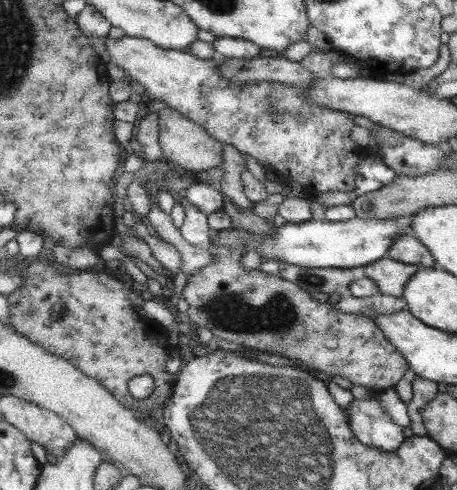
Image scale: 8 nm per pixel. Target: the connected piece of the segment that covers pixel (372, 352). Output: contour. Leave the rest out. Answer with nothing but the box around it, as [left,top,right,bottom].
[180,231,409,393]

